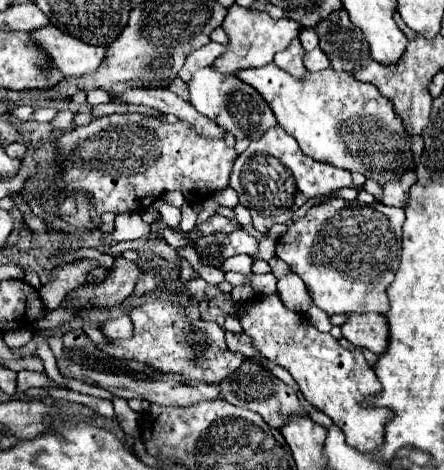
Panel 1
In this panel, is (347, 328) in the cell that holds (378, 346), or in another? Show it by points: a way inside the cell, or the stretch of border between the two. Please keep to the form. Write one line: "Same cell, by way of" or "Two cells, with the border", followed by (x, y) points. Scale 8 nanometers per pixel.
Same cell, by way of (351, 334)

